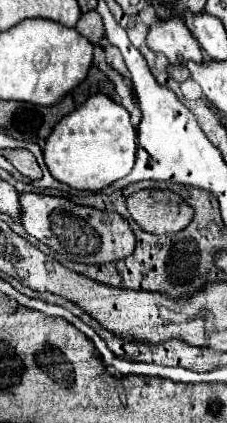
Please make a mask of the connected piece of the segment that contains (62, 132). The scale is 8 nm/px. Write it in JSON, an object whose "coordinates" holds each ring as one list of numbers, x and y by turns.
{"coordinates":[[92,94,74,112,66,114,46,138,44,162,50,174,76,190,102,190,124,178,136,156,136,130,124,106,106,94]]}

